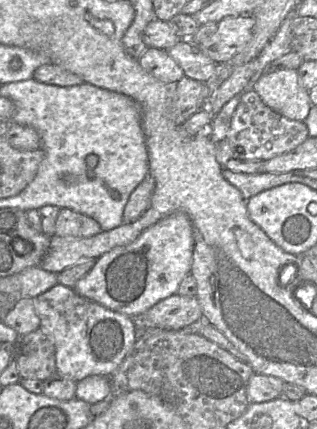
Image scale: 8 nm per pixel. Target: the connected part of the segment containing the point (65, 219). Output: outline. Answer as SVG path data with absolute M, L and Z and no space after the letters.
M62 208L55 223L54 236L88 238L100 232L102 229L93 218L68 208Z

